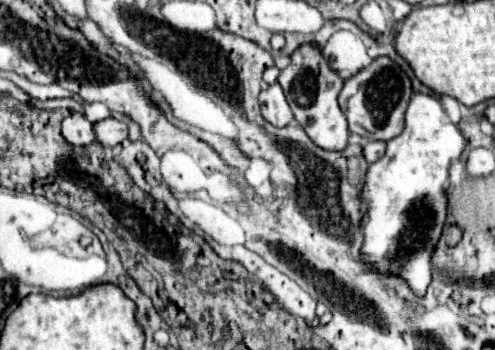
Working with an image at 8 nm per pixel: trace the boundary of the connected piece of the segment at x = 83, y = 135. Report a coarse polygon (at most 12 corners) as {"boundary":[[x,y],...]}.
{"boundary":[[70,112],[62,136],[76,146],[96,140],[94,126],[82,112]]}

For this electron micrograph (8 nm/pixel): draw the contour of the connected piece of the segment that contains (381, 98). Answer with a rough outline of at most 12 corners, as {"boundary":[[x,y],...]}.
{"boundary":[[390,58],[344,82],[350,132],[390,140],[404,128],[408,76]]}

